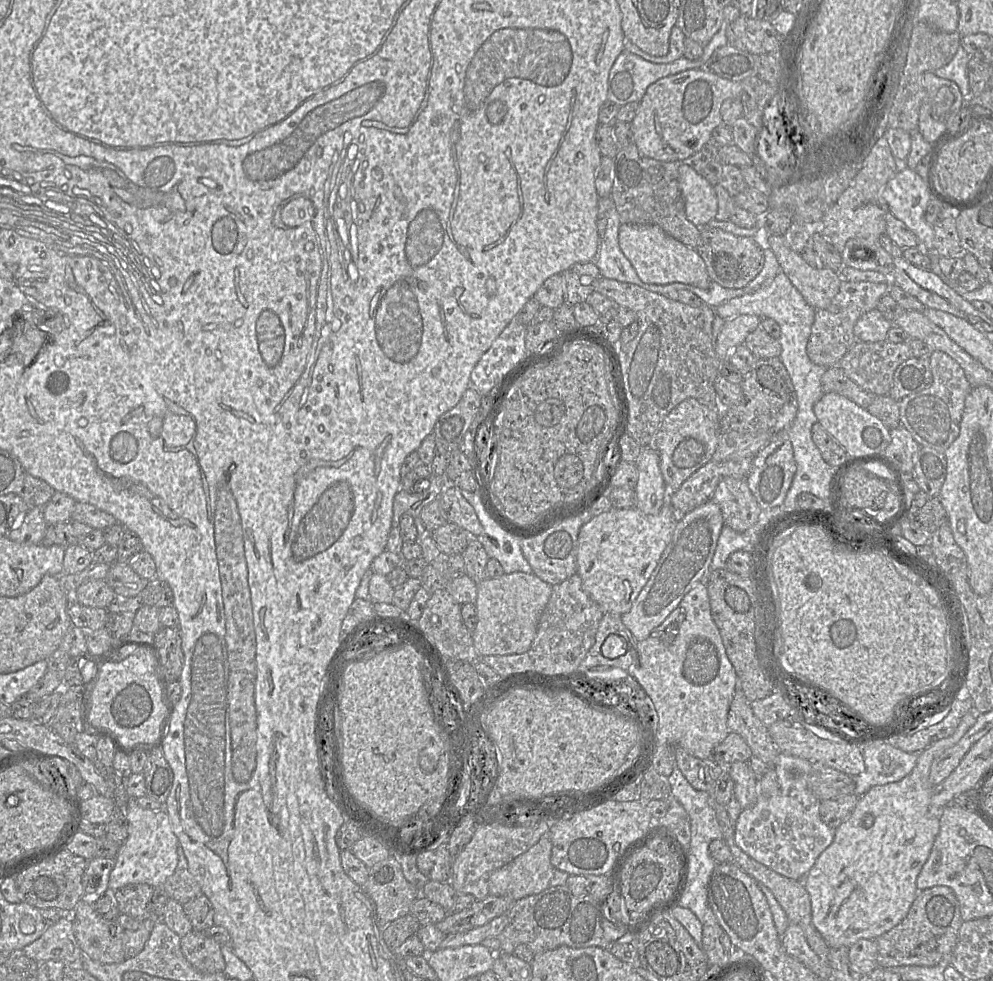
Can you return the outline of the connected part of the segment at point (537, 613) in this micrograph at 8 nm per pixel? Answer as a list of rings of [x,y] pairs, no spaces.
[[[513,572],[477,584],[477,623],[473,644],[480,656],[527,652],[536,636],[539,619],[550,599],[552,586],[534,573]]]

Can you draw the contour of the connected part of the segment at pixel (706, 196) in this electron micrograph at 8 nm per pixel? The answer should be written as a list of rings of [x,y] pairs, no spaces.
[[[679,167],[679,185],[687,219],[703,228],[715,219],[718,202],[713,186],[692,167]]]

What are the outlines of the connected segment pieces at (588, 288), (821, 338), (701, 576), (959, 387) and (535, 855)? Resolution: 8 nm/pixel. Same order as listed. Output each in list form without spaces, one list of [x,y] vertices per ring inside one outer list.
[[[595,261],[575,264],[558,274],[564,276],[565,301],[573,306],[586,302],[588,296],[595,290],[595,282],[602,277]]]
[[[891,280],[883,283],[842,281],[839,292],[831,304],[825,309],[815,309],[815,319],[806,348],[810,360],[825,368],[837,365],[859,341],[854,334],[854,327],[858,319],[875,309],[880,299],[889,294],[893,284]]]
[[[711,500],[687,513],[684,517],[678,517],[672,537],[664,549],[657,566],[641,589],[631,609],[621,615],[621,621],[632,633],[636,641],[647,639],[650,633],[659,626],[667,616],[678,606],[682,598],[699,581],[704,581],[709,572],[709,566],[713,558],[717,541],[724,525],[719,506]]]
[[[944,352],[931,353],[930,367],[933,375],[930,387],[899,401],[901,425],[912,434],[921,447],[931,447],[945,453],[960,434],[965,401],[973,387],[962,367]]]
[[[547,831],[525,853],[490,873],[489,895],[518,901],[548,889],[555,870],[550,862],[551,850]]]

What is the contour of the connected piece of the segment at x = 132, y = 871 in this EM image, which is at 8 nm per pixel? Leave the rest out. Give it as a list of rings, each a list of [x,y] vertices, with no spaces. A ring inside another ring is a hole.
[[[129,796],[129,801],[125,808],[125,814],[129,822],[129,835],[120,846],[115,866],[110,873],[109,893],[113,893],[126,885],[137,883],[148,884],[153,888],[162,887],[166,880],[174,874],[178,865],[178,838],[172,831],[169,815],[165,810],[144,809],[136,803],[135,799],[137,798]]]

